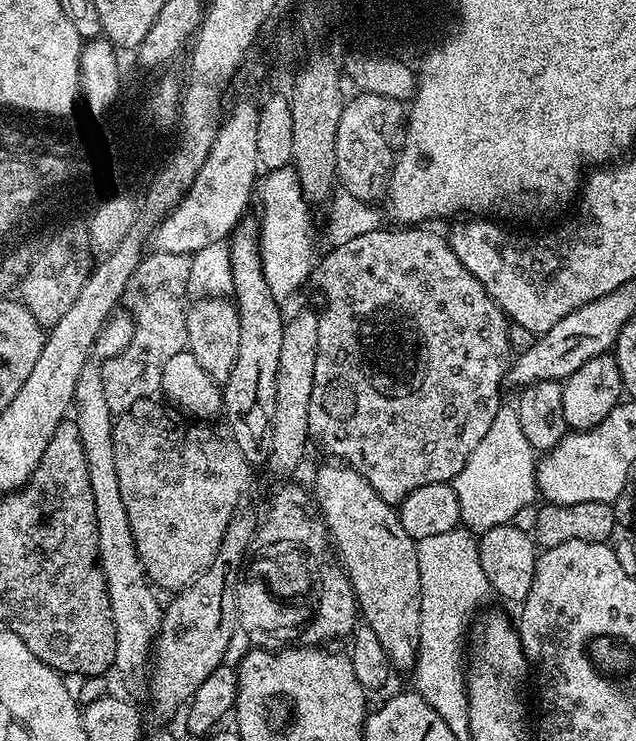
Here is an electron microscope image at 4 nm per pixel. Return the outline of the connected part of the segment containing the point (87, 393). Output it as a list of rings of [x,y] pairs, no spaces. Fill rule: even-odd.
[[[120,310],[108,317],[91,348],[88,360],[82,366],[74,399],[74,412],[76,410],[74,419],[80,428],[84,453],[88,456],[90,482],[94,490],[96,525],[100,535],[98,563],[104,572],[104,581],[108,587],[108,597],[116,627],[114,668],[115,671],[125,672],[128,676],[140,676],[144,672],[144,667],[146,667],[145,672],[149,667],[150,657],[154,652],[154,641],[160,631],[162,604],[156,601],[155,594],[157,593],[145,573],[143,564],[140,563],[140,556],[136,552],[136,543],[132,537],[132,527],[126,514],[126,506],[122,502],[122,490],[118,490],[118,474],[114,470],[114,450],[112,449],[114,413],[106,402],[100,369],[103,361],[119,354],[136,335],[136,326],[132,323],[132,317],[127,311]]]

